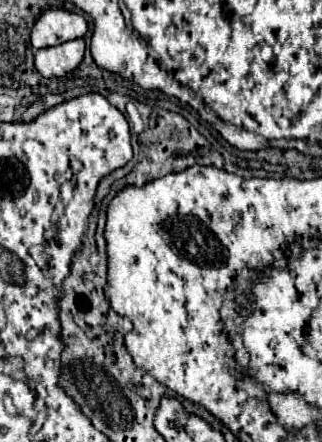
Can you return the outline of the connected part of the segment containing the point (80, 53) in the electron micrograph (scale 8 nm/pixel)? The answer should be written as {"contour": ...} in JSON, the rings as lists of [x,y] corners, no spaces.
{"contour":[[[72,39],[54,47],[44,47],[34,53],[36,69],[44,77],[62,77],[72,71],[84,57],[84,39]]]}

